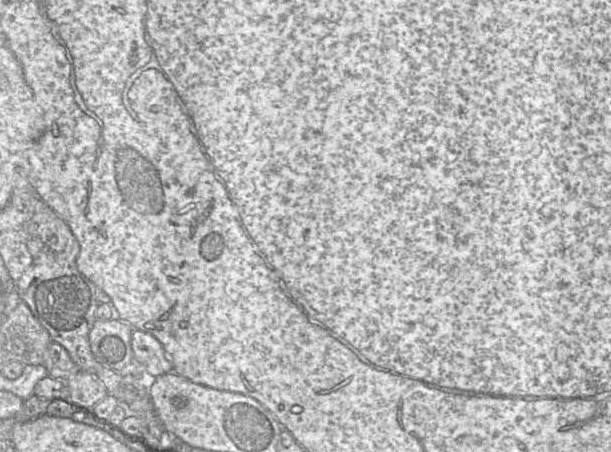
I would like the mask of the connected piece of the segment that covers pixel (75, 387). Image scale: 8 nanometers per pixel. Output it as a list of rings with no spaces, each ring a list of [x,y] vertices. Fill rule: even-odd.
[[[80,370],[66,381],[72,404],[92,408],[108,395],[105,386],[90,373]]]

